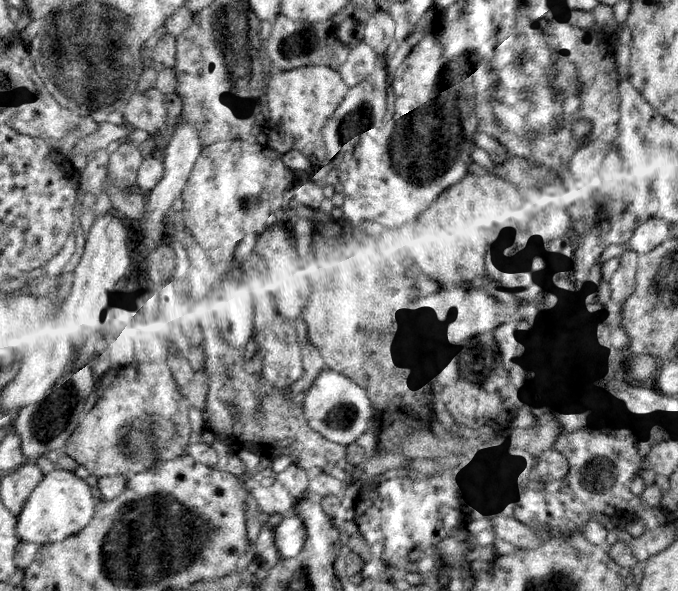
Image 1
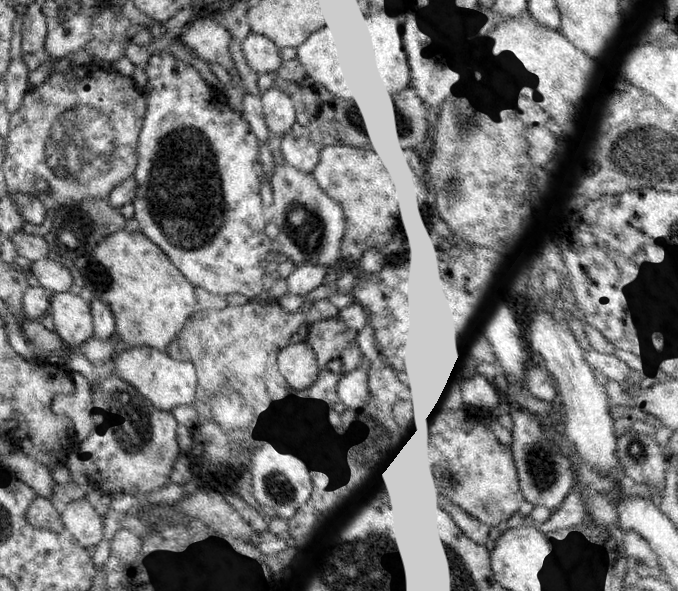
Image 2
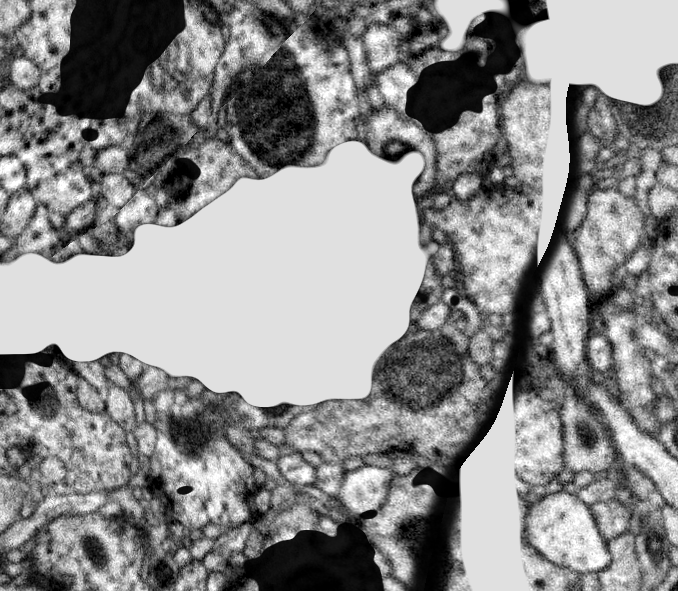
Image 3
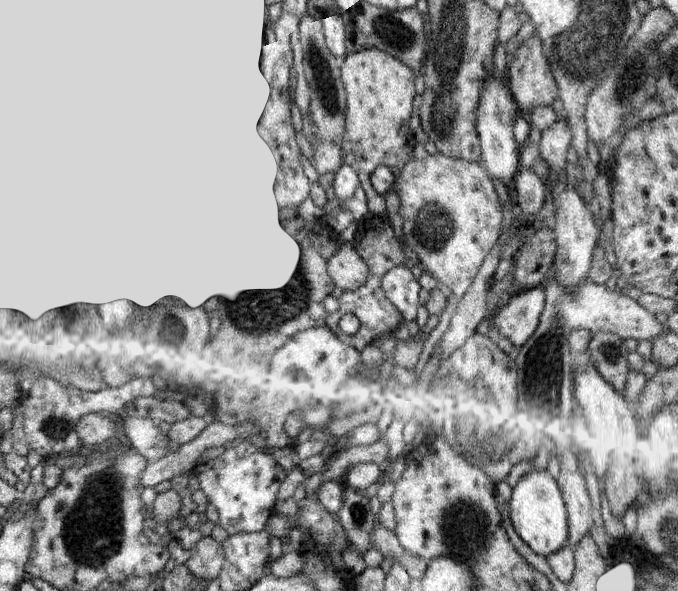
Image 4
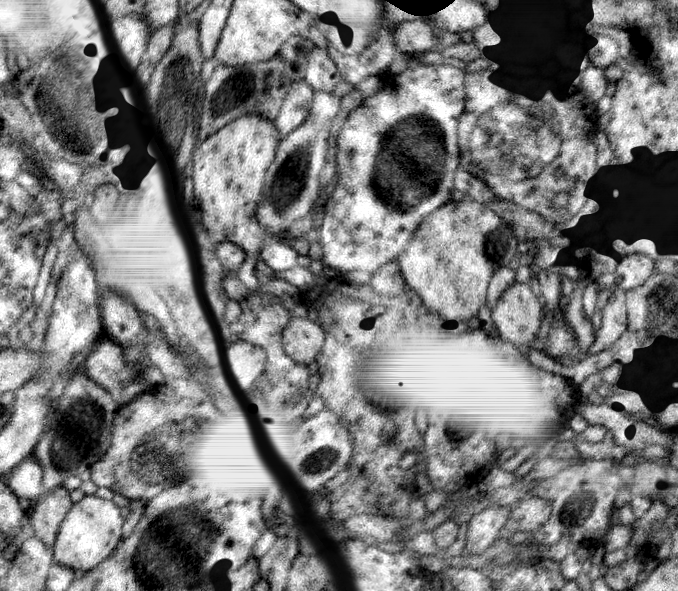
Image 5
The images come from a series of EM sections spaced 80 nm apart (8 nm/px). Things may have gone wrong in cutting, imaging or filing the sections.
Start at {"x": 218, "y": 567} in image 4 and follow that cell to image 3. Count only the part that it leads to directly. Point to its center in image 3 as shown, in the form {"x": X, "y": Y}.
{"x": 190, "y": 587}

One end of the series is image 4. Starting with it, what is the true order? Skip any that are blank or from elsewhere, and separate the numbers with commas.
4, 5, 1, 2, 3

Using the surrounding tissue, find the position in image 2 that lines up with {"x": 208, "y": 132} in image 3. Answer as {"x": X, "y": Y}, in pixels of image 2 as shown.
{"x": 116, "y": 227}

